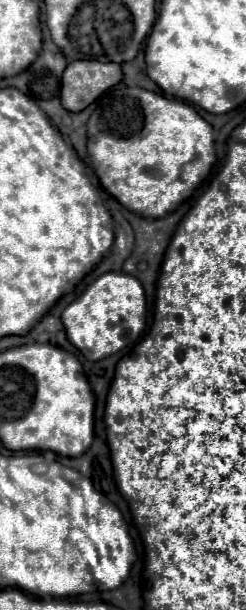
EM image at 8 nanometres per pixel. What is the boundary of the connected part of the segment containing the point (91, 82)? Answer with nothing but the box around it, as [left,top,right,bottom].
[61,60,121,112]

